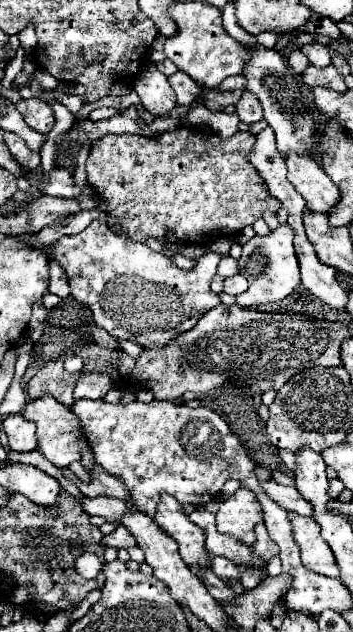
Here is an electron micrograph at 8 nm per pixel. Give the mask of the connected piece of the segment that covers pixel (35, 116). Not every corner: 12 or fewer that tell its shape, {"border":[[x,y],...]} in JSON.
{"border":[[39,98],[19,100],[17,110],[29,128],[47,134],[55,116]]}

